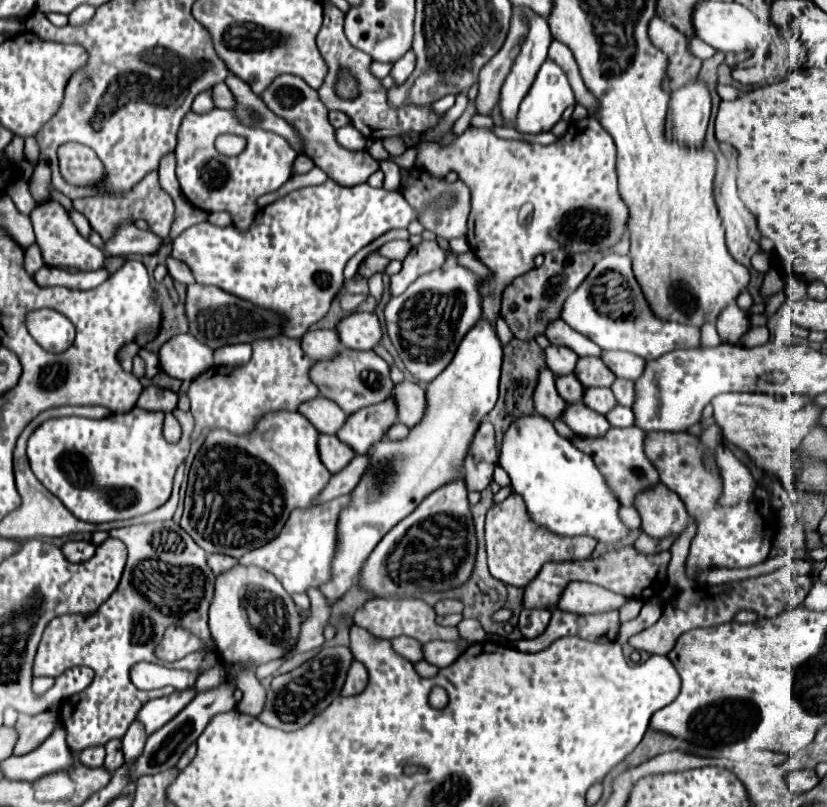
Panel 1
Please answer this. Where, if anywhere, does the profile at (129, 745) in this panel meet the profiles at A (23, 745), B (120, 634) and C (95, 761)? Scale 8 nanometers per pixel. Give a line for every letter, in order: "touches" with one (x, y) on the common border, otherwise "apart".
A: apart
B: touches (127, 729)
C: apart

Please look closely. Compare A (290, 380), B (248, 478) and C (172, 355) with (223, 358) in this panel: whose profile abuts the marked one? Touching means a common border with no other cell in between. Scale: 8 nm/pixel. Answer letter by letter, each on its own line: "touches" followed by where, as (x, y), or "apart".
A: touches (237, 366)
B: apart
C: touches (213, 357)

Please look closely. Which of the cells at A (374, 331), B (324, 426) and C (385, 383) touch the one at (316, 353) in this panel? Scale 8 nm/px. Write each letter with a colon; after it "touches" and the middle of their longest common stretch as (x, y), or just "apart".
A: touches (339, 337)
B: apart
C: touches (329, 359)

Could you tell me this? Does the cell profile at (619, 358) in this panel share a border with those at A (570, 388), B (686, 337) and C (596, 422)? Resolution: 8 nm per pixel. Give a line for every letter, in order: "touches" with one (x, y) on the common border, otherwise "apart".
A: apart
B: touches (627, 352)
C: apart

